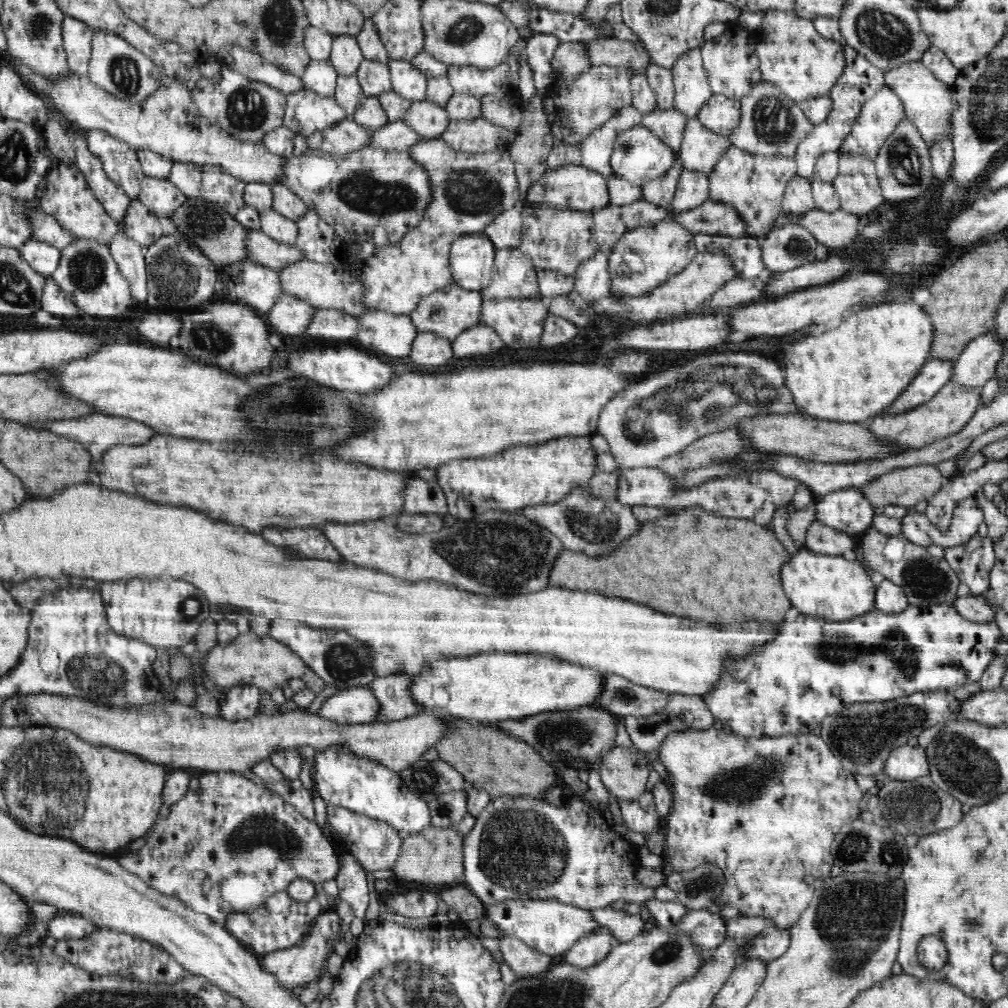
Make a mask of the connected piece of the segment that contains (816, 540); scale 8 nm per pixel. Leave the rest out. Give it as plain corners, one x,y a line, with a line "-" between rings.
815,519
808,526
803,548
819,555
841,556
842,552
853,550
858,538
852,533
830,528
821,519

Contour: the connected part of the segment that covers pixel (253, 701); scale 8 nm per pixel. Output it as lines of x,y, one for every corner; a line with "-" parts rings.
248,684
227,688
224,699
219,701
219,716
232,721
249,719
259,709
261,691

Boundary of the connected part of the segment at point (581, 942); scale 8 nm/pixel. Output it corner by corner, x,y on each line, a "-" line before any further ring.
598,930
586,938
578,939
566,952
564,960
566,963
579,969
594,966
597,962
604,960
611,950
610,930

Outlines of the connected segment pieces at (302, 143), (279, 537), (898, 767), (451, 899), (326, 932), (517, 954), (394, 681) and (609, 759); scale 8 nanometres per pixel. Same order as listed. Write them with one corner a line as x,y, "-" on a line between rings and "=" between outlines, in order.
284,124
267,132
266,136
259,142
266,147
266,151
281,157
298,156
309,149
306,144
306,137
290,130
=
319,529
294,530
264,530
261,535
272,544
296,547
306,558
328,560
334,562
346,561
332,546
324,532
=
920,745
896,747
886,757
883,766
886,767
884,773
898,781
909,782
930,774
928,756
=
463,885
442,891
437,898
444,900
449,910
458,913
462,922
480,920
487,916
486,906
470,889
465,888
=
336,912
323,913
316,918
314,924
298,944
290,948
276,949
262,957
262,964
269,972
272,972
281,984
288,984
289,988
305,987
308,982
318,980
326,971
326,962
333,952
335,941
339,936
341,919
=
500,934
498,943
503,960
518,979
537,976
546,972
552,964
550,955
526,946
518,937
=
408,674
380,676
369,682
369,685
366,687
372,691
380,705
376,722
389,723
390,721
404,720
404,718
423,713
425,708
417,706
414,699
411,698
411,694
409,694
410,682
411,676
408,676
=
618,747
602,759
599,774
612,799
632,803
646,792
648,767
646,757
636,753
636,749

